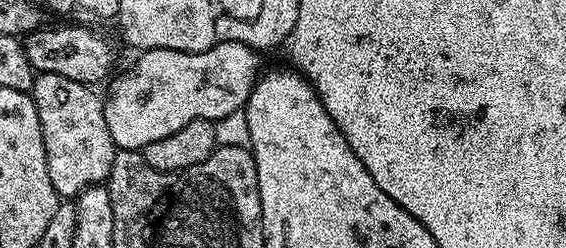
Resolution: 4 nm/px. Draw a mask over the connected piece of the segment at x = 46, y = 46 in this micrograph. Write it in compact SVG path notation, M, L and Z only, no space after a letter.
M62 22L59 28L43 26L25 33L24 43L28 62L32 62L35 73L60 74L63 78L72 78L72 82L98 86L114 64L114 52L110 49L109 42L90 28L66 23L70 22Z

